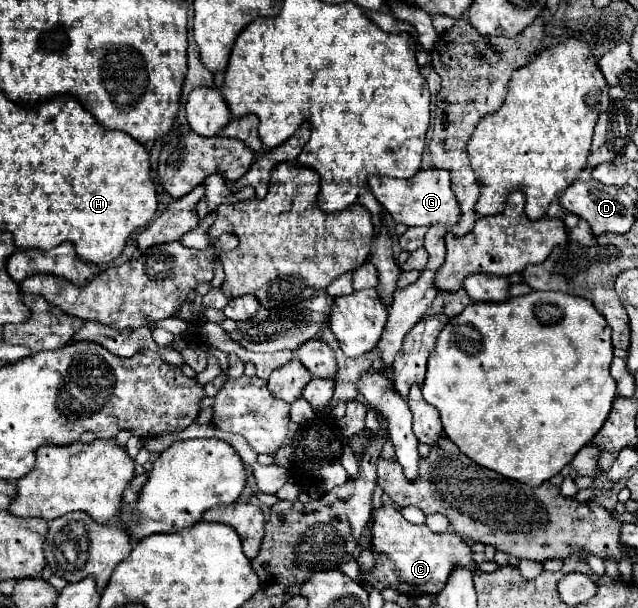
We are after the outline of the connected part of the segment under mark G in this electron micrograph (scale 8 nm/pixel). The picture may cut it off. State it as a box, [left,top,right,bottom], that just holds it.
[367,169,461,227]

